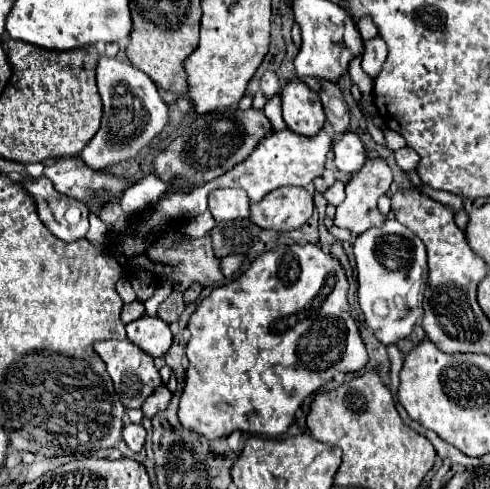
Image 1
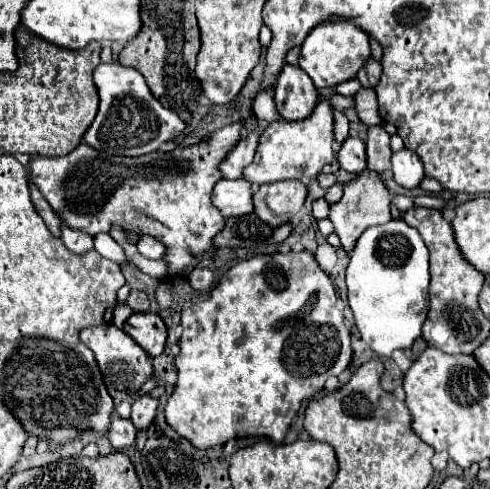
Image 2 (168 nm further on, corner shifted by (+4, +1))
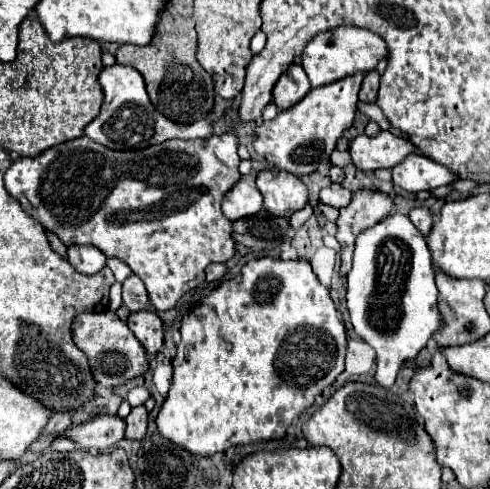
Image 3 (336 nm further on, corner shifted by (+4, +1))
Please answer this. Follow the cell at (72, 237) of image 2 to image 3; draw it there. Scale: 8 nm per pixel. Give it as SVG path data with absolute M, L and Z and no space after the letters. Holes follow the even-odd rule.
M91 245L69 247L67 259L77 271L81 271L85 275L95 275L95 273L99 273L99 269L103 269L107 265L107 257Z

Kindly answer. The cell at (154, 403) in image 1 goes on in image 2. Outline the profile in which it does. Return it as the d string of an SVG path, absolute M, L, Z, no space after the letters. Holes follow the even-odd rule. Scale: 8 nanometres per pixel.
M141 395L139 399L135 399L133 413L131 413L133 425L137 429L147 429L151 425L151 421L155 419L157 407L159 407L159 399L155 399L151 395Z

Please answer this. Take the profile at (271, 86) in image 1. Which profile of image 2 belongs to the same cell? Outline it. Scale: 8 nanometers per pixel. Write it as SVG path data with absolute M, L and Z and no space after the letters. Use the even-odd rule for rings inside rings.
M267 87L267 91L261 91L255 101L253 101L253 113L261 121L277 121L279 113L275 111L275 101L273 101L273 87Z

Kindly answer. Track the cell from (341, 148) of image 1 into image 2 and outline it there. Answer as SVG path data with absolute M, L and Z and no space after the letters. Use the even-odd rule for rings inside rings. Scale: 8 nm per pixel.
M347 137L337 153L339 165L349 173L361 173L365 169L365 143L359 137Z

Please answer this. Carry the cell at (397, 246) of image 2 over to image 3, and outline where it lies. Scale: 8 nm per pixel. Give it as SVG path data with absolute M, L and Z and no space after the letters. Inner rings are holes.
M395 213L359 233L353 267L347 273L347 309L355 333L377 353L377 383L389 389L399 367L419 355L443 321L437 307L431 253L425 237L407 215Z

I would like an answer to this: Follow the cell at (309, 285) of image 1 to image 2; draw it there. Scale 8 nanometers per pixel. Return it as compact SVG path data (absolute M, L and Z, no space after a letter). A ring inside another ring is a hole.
M289 251L289 253L273 253L273 255L255 255L247 261L239 261L237 265L233 265L225 277L217 283L217 287L211 289L209 295L199 297L197 301L189 301L183 305L181 309L181 327L183 327L183 335L179 339L181 345L181 355L177 359L177 373L179 379L175 383L173 393L167 399L165 405L165 417L167 423L179 433L183 435L187 441L191 441L197 449L209 449L213 445L223 445L229 439L235 437L267 437L275 443L281 443L291 419L295 417L295 413L301 407L301 401L305 397L313 397L317 391L323 389L325 381L333 375L343 373L353 357L353 347L351 347L351 335L349 329L343 323L343 313L337 309L337 297L335 297L335 285L329 279L329 275L319 267L319 263L315 261L315 255L309 251Z

